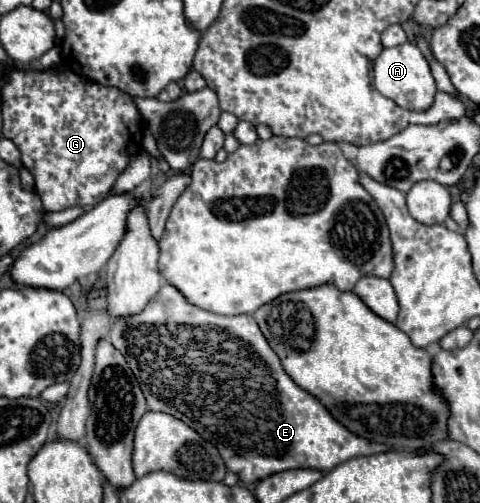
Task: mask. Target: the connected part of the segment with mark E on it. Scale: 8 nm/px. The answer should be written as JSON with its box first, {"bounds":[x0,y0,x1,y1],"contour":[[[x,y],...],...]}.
{"bounds":[110,284,388,484],"contour":[[[164,284],[144,312],[118,318],[112,324],[110,342],[128,360],[130,370],[136,374],[140,390],[146,396],[148,408],[182,420],[204,440],[212,442],[228,470],[238,474],[242,484],[252,484],[292,468],[316,468],[326,472],[350,458],[388,450],[388,446],[368,442],[348,432],[314,396],[296,386],[250,314],[220,316],[200,310],[188,304],[174,286]]]}

